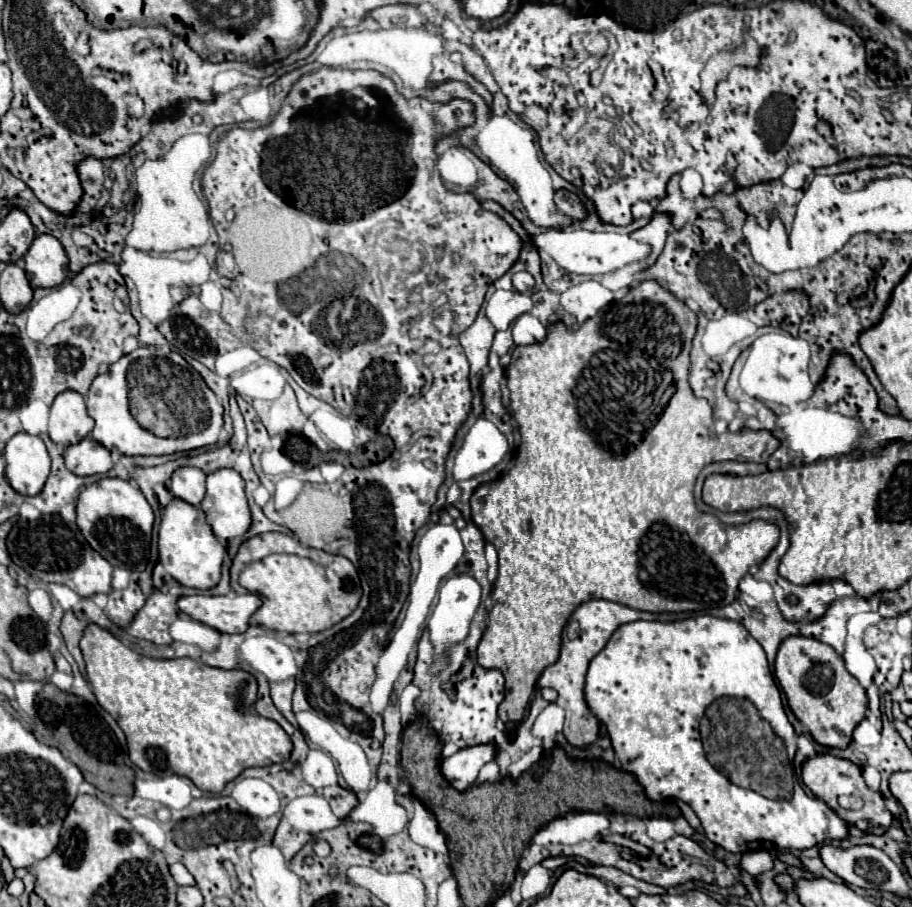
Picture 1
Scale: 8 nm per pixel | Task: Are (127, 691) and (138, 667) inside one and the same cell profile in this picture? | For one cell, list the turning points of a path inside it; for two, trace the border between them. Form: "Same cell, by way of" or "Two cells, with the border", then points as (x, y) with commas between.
Same cell, by way of (133, 689)

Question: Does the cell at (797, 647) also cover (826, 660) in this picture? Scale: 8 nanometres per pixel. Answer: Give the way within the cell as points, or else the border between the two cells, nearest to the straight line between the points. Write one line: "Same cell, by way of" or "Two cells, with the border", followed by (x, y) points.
Same cell, by way of (803, 641)

